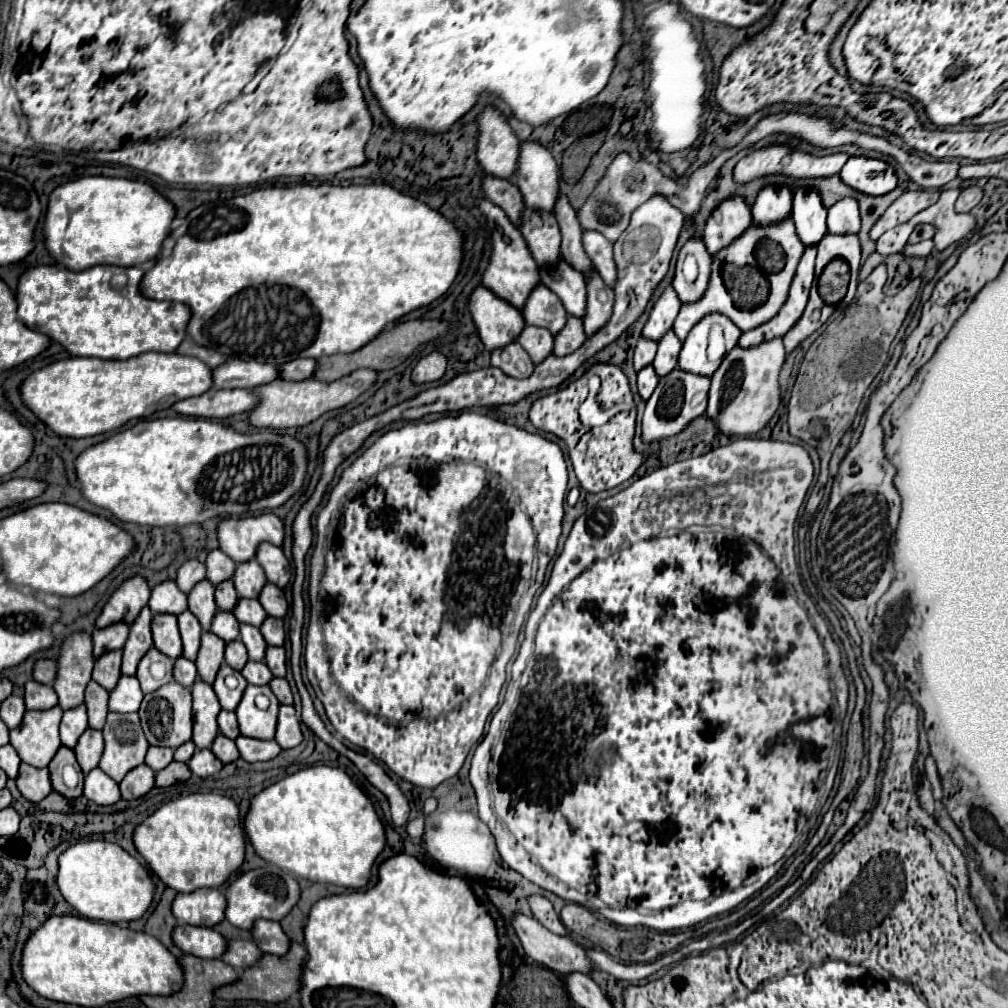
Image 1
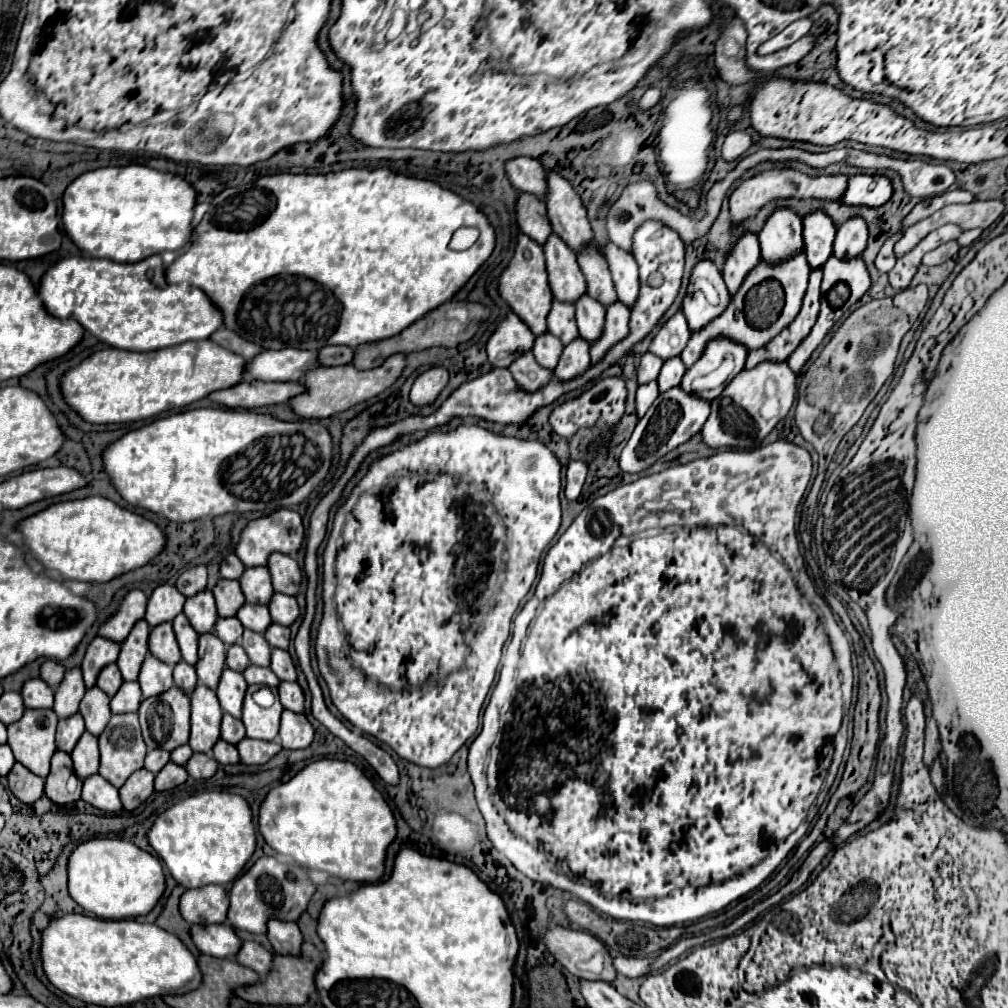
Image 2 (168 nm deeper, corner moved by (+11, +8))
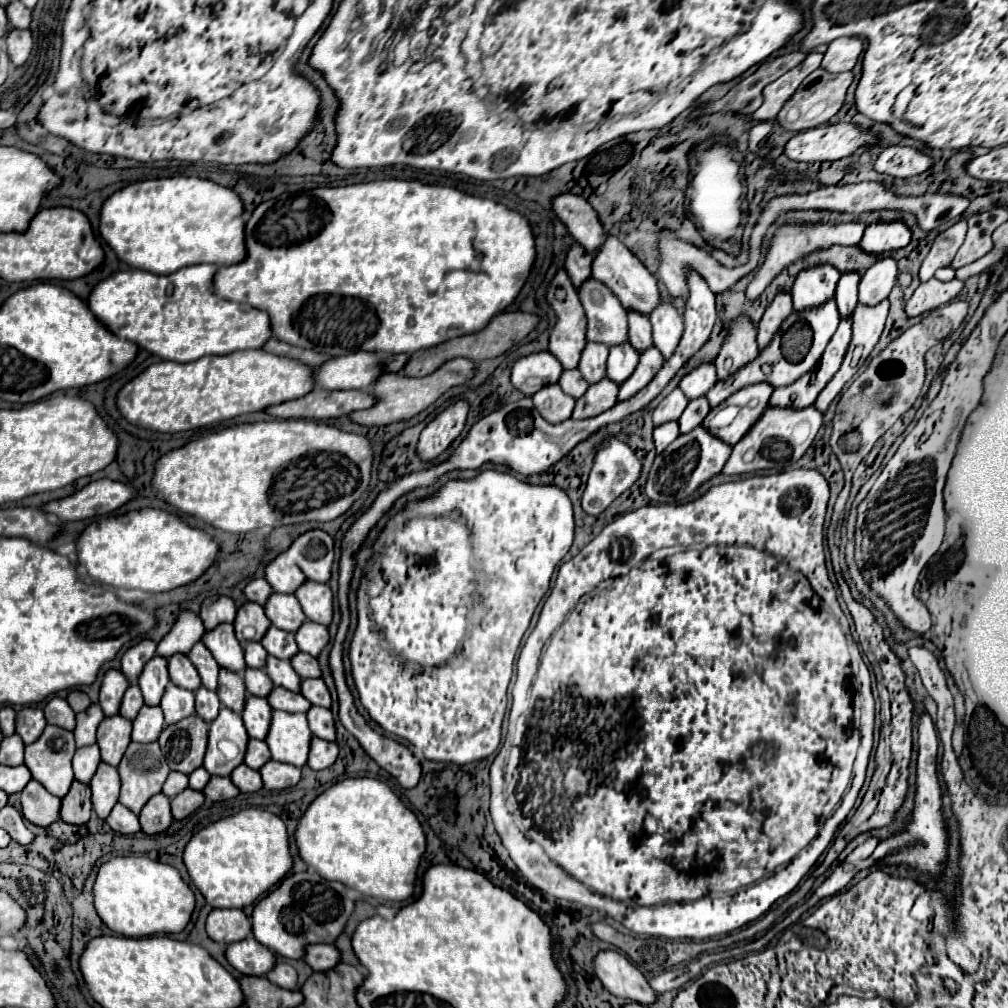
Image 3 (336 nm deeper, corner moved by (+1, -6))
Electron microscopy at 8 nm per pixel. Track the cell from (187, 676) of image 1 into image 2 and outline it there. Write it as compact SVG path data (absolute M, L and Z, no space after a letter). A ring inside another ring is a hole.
M180 661L178 665L174 665L174 683L184 691L184 693L192 693L198 685L198 675L196 669L192 665L186 665L184 661Z

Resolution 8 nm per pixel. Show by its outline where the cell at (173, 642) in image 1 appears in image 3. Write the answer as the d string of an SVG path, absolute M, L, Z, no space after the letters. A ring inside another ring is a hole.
M172 655L172 659L168 659L168 673L170 681L182 689L196 691L202 685L196 667L190 663L186 655Z

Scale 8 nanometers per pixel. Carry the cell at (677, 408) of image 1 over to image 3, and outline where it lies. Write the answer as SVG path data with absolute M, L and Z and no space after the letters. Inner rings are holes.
M702 425L694 427L690 433L680 433L668 447L668 451L656 453L648 479L644 485L644 493L648 499L656 503L684 503L694 499L694 491L708 481L712 475L718 475L730 455L728 443L720 443L714 435L708 435Z

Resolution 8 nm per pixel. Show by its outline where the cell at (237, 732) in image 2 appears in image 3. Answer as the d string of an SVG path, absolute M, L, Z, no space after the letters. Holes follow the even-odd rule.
M248 739L248 751L244 755L244 763L252 769L260 769L270 759L268 745L260 739Z

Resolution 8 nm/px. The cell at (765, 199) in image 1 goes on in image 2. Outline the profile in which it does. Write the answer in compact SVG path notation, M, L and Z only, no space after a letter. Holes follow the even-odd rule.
M778 209L766 221L758 239L762 245L762 259L768 265L780 265L804 253L802 219L790 209Z

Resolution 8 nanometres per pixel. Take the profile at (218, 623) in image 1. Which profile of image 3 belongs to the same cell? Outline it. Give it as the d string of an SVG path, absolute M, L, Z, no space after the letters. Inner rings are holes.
M246 643L246 647L244 647L244 659L246 659L248 667L262 669L266 655L268 653L264 651L264 647L260 643Z

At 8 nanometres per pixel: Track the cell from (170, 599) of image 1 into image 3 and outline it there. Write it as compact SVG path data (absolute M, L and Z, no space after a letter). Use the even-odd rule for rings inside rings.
M180 609L176 623L172 625L170 633L162 637L158 643L156 653L162 657L172 657L174 653L188 653L196 641L204 635L204 623L198 613L190 609Z

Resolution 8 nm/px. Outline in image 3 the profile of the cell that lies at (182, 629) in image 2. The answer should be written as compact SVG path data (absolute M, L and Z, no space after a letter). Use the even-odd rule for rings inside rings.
M196 643L196 647L192 647L192 651L188 653L188 659L194 663L194 667L198 669L198 675L202 679L202 685L210 691L216 691L218 687L218 671L220 665L216 663L216 659L212 657L212 653L202 645Z

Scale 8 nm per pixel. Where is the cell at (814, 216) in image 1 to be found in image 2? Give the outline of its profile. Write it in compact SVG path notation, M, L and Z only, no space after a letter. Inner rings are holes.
M812 213L802 223L806 229L806 259L812 269L822 269L834 253L836 227L824 213Z

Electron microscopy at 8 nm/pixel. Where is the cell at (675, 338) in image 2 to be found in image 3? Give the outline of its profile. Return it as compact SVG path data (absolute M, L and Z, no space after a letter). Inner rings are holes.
M700 363L694 369L690 369L686 375L680 377L678 387L684 391L684 395L688 399L694 399L694 397L706 395L706 391L712 387L712 383L716 383L714 365L712 363Z

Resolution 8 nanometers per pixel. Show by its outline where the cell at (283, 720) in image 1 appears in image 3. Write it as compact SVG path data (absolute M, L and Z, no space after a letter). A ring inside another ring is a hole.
M312 737L312 747L308 753L308 767L314 771L326 769L330 767L338 757L338 745L336 743L328 743L326 739L320 737Z

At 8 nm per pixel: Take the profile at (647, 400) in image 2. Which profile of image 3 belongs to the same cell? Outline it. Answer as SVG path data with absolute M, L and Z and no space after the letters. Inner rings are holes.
M662 423L660 427L654 427L654 445L656 451L662 453L664 447L674 441L674 437L678 435L678 423Z

